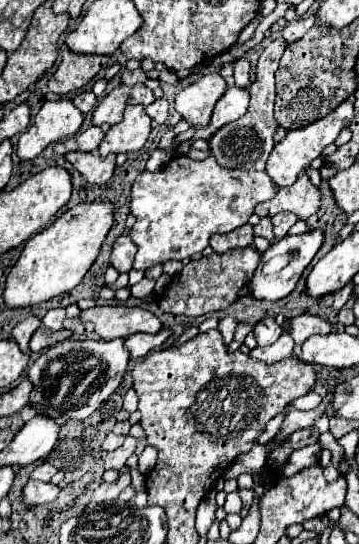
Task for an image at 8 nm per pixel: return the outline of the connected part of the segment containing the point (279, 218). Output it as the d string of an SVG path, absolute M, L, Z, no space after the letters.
M277 213L273 219L273 233L277 239L283 239L289 231L289 227L297 221L297 217L293 213Z

